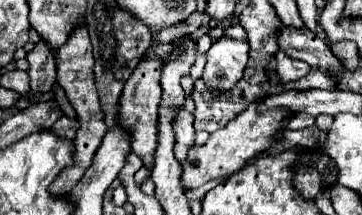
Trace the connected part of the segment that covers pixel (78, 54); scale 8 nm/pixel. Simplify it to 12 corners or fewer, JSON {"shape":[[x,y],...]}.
{"shape":[[85,26],[57,50],[57,82],[79,128],[73,166],[53,182],[69,194],[109,130]]}

